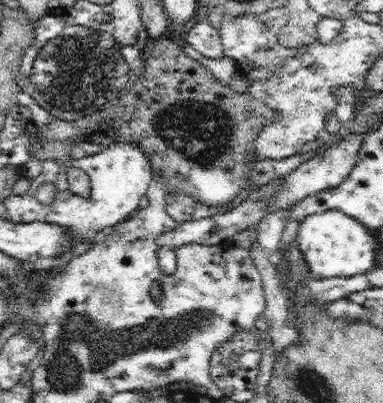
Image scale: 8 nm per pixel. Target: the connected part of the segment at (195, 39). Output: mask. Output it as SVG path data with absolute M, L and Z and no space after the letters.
M208 18L197 22L187 31L186 42L207 58L224 57L219 31L210 25Z

